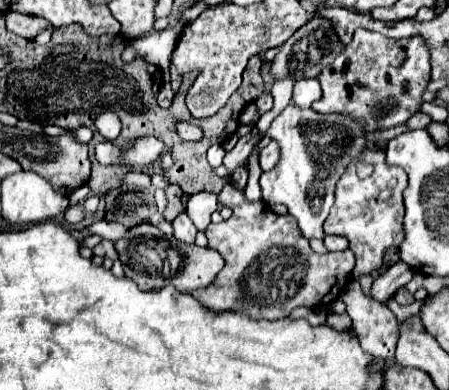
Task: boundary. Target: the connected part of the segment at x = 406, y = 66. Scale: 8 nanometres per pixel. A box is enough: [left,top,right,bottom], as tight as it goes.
[312,28,430,132]

